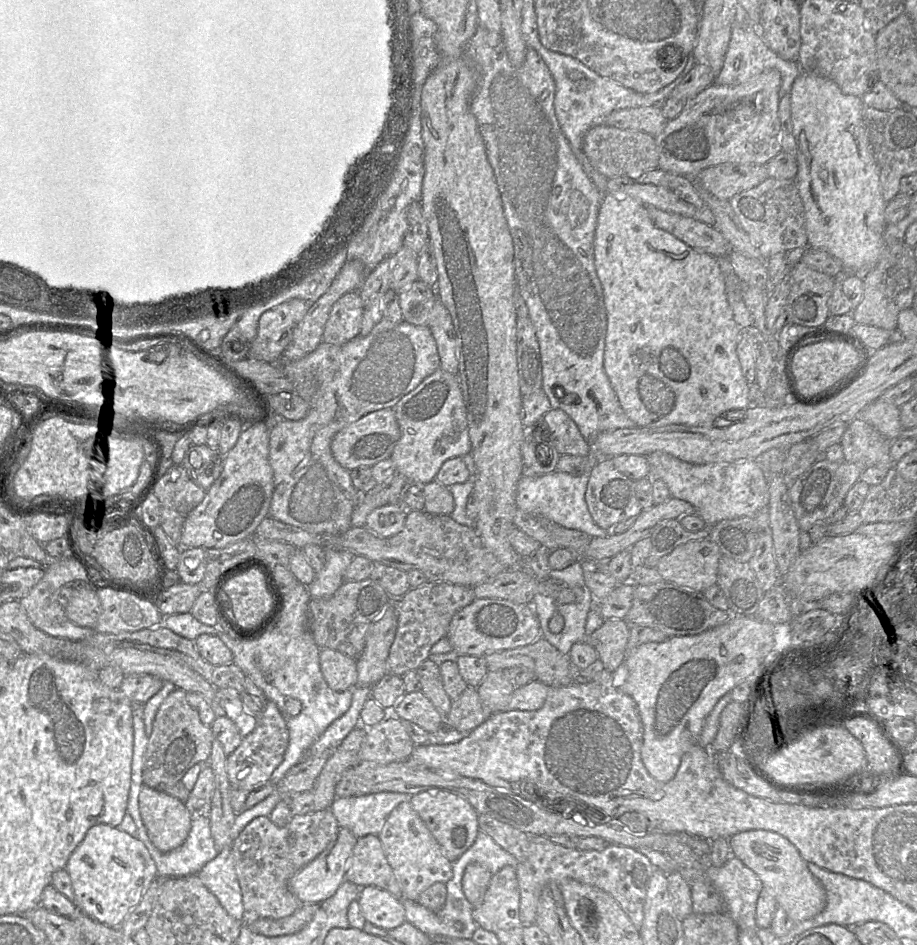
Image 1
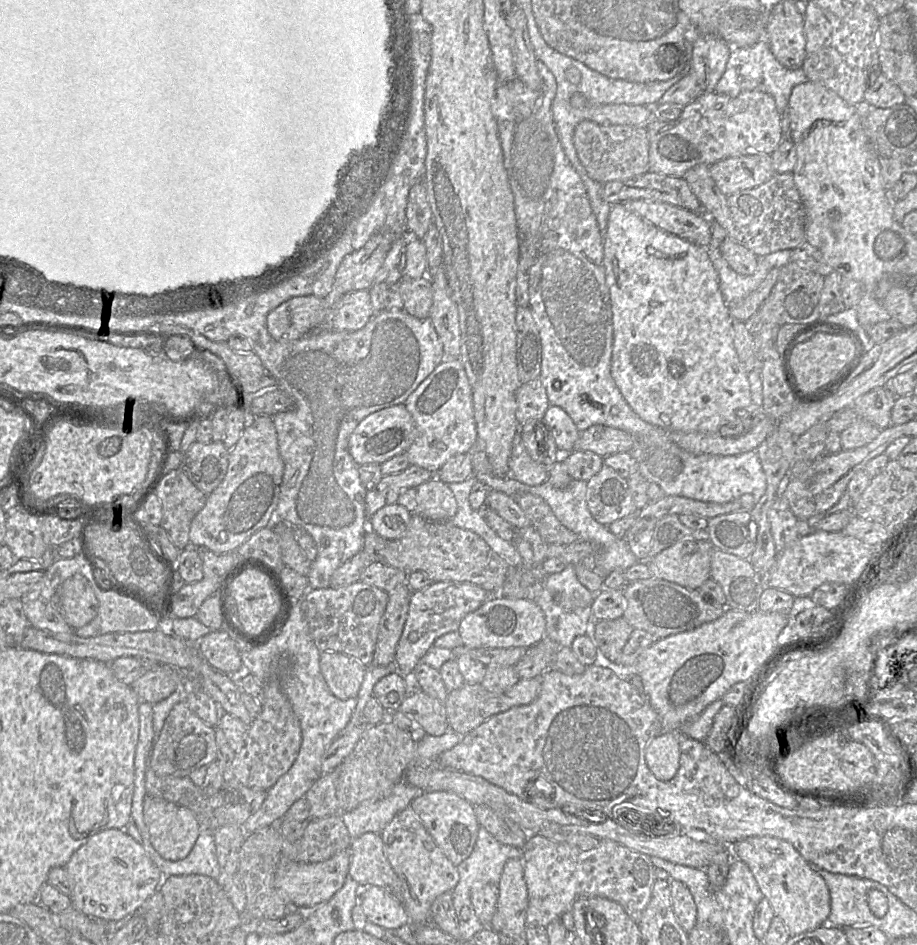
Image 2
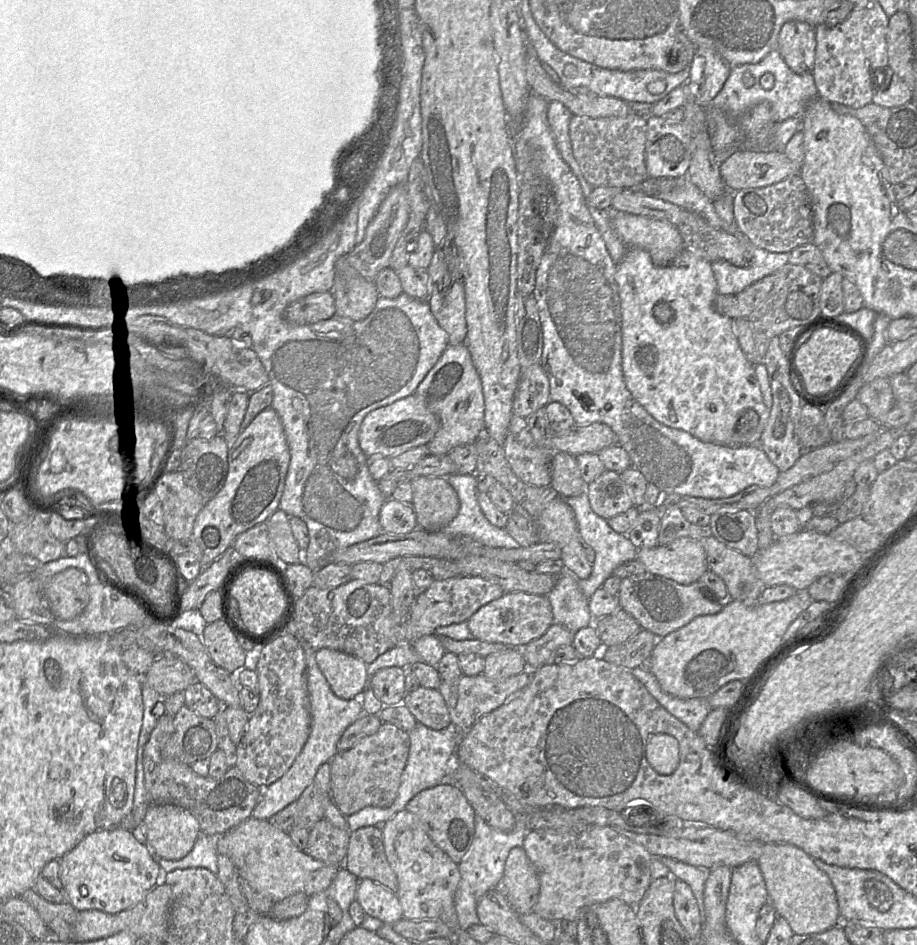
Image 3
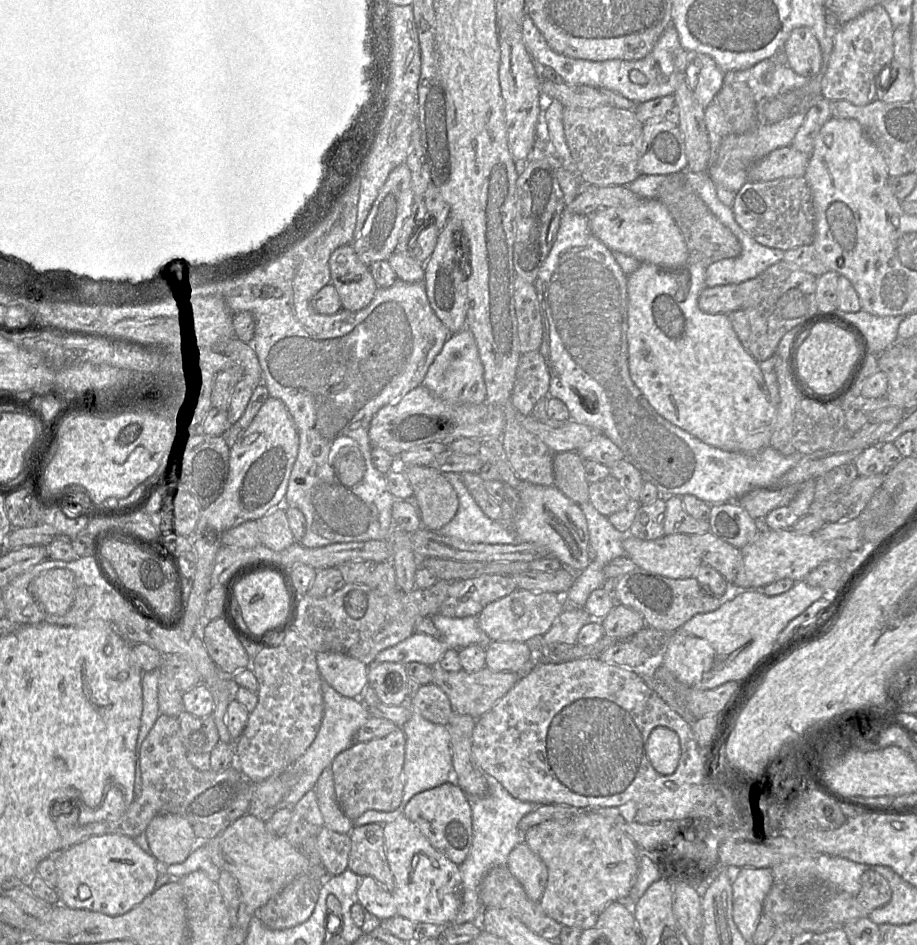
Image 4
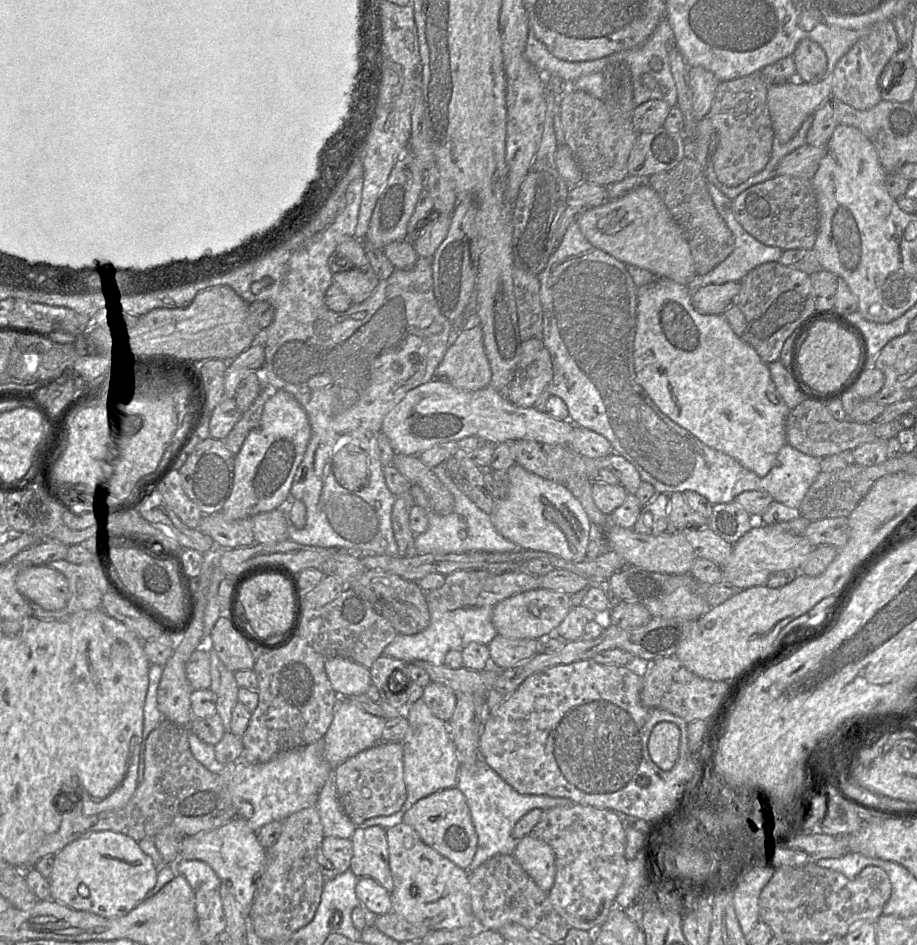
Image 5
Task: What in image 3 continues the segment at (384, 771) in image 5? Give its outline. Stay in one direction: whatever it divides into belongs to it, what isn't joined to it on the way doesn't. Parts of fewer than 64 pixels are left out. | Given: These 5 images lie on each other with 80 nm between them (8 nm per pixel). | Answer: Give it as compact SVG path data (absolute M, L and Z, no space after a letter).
M382 723L374 734L364 737L351 749L337 752L330 761L331 798L339 811L347 817L365 807L391 806L398 794L409 746L408 732Z

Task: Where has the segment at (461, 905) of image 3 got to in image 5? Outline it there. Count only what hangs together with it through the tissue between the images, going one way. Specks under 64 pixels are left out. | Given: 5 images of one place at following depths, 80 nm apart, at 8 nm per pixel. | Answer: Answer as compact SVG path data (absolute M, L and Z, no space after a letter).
M480 759L476 764L471 767L460 766L458 770L458 781L456 787L462 792L466 798L467 805L470 809L471 819L477 833L477 849L472 862L468 866L468 879L469 872L474 871L487 859L497 855L511 855L514 852L516 843L518 840L514 839L512 836L512 830L515 824L530 810L538 808L541 810L546 810L552 807L564 807L576 805L571 800L567 798L560 797L550 797L546 795L531 795L531 794L520 794L508 783L506 783L492 768L485 764L482 759Z

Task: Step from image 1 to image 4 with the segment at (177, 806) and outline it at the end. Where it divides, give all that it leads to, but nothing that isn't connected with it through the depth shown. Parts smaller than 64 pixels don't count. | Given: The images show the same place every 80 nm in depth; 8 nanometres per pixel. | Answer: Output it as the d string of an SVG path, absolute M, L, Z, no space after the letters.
M177 814L155 816L145 834L152 856L166 866L183 862L198 843L188 820Z

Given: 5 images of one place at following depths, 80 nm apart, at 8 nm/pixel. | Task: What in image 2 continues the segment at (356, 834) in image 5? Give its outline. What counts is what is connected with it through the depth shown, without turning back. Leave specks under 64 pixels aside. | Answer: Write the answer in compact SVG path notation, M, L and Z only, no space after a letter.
M367 832L352 840L348 876L359 885L383 888L403 904L401 881L385 855L379 833Z

